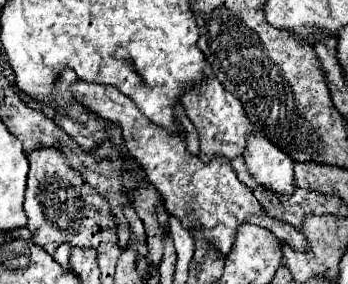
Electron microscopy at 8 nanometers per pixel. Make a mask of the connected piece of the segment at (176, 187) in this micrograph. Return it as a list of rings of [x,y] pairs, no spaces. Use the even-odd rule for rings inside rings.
[[[76,81],[70,85],[70,91],[76,95],[76,101],[82,103],[84,107],[88,107],[92,113],[96,113],[98,117],[102,117],[106,121],[114,121],[122,127],[126,149],[140,163],[150,185],[162,195],[166,211],[174,213],[186,225],[190,223],[188,213],[196,211],[196,213],[192,213],[192,217],[204,229],[206,241],[210,245],[214,245],[216,249],[220,249],[224,255],[232,247],[232,241],[236,235],[236,225],[240,225],[240,221],[252,221],[260,227],[270,229],[280,241],[288,243],[292,249],[300,249],[300,251],[306,249],[308,243],[296,227],[264,213],[264,207],[260,205],[260,201],[236,177],[236,173],[226,157],[214,155],[212,161],[202,161],[200,155],[188,153],[186,137],[180,131],[168,133],[166,129],[148,121],[148,117],[144,117],[144,113],[136,107],[136,103],[112,85],[94,85],[94,83],[86,83],[86,81]]]

